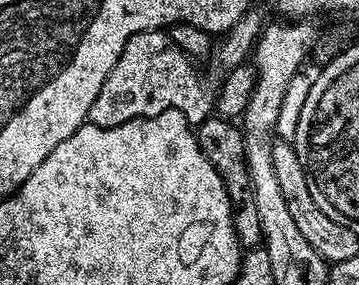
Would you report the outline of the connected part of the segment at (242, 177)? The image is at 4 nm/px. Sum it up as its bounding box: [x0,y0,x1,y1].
[195,115,263,250]

